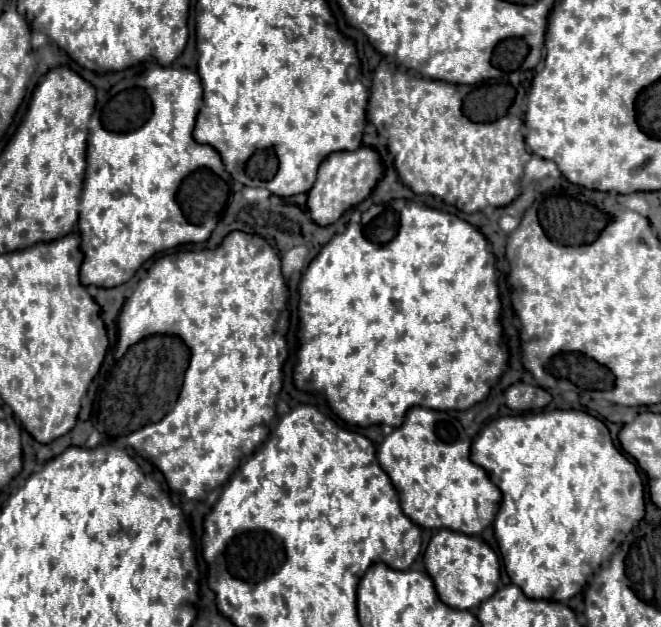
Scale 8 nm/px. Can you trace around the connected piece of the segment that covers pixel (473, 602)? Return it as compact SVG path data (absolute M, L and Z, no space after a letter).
M442 529L436 533L424 553L426 571L436 583L440 599L454 609L474 609L484 599L488 599L500 581L500 561L490 545L484 541L464 535L460 531Z

